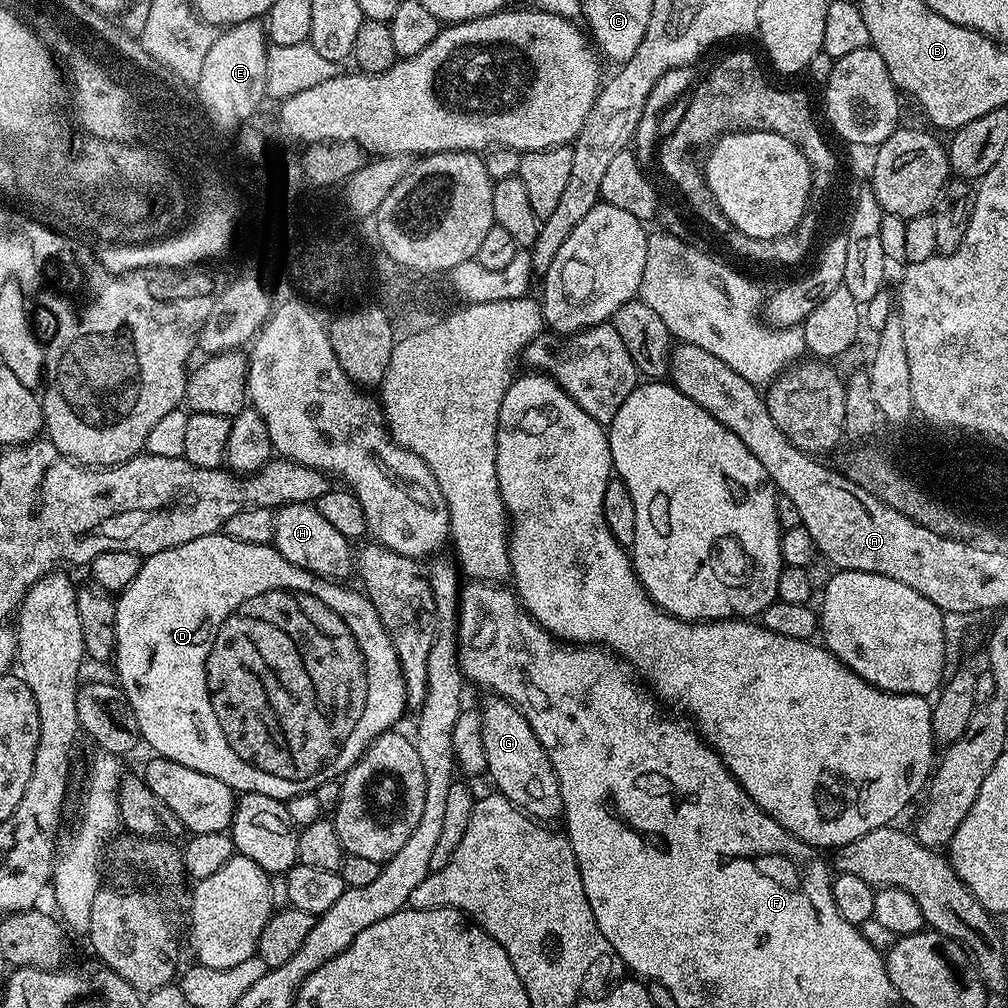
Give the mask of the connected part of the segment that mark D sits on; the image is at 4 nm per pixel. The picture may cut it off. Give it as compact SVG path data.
M217 534L215 536L203 536L202 538L194 538L194 542L186 542L177 548L170 550L162 550L158 554L147 557L141 563L138 574L134 578L134 582L130 582L130 586L119 593L116 600L116 650L114 653L114 661L116 660L116 676L118 687L124 693L125 698L130 702L130 706L134 710L134 718L140 727L140 735L143 743L149 744L155 755L165 756L174 762L182 762L182 766L190 766L194 770L198 770L202 774L210 774L210 778L218 778L218 782L226 782L226 786L230 786L237 793L257 792L258 794L266 794L275 800L283 800L287 802L291 796L297 796L303 792L315 792L318 786L322 786L322 782L327 780L335 780L343 777L344 773L364 755L368 749L383 732L391 732L397 727L396 724L400 720L400 715L406 712L408 699L404 693L404 679L402 678L402 670L398 662L398 656L394 650L394 646L390 642L390 638L386 634L386 630L382 626L382 622L378 618L378 614L374 610L374 606L368 601L363 591L352 588L344 588L343 583L326 580L323 576L315 576L313 572L302 570L298 566L294 566L290 562L286 562L286 558L282 558L282 554L276 551L272 544L247 544L246 542L238 542L234 538Z

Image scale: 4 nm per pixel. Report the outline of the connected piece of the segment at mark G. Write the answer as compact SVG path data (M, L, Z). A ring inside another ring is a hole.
M495 694L485 695L484 705L478 711L482 718L482 746L486 750L486 772L496 783L495 791L505 796L517 808L541 821L552 822L564 810L560 783L554 774L554 766L542 750L542 742L530 730L530 722L509 700Z

